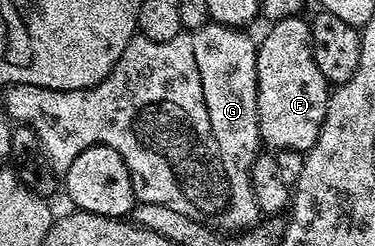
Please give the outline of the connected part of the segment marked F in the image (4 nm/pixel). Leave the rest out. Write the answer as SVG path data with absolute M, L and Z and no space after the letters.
M305 18L279 19L274 27L258 43L258 134L261 142L275 152L301 151L312 149L320 137L320 129L326 120L326 103L330 99L331 88L324 73L316 65L312 53L310 24Z

